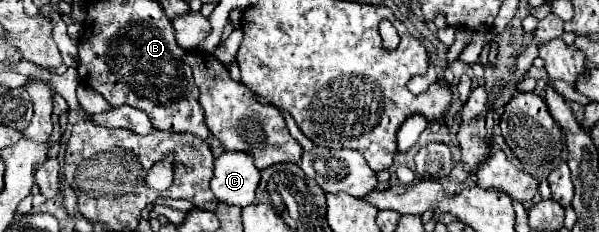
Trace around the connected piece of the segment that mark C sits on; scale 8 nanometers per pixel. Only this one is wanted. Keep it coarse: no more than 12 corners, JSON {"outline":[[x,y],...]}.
{"outline":[[222,153],[210,189],[228,205],[254,201],[260,171],[246,153]]}

